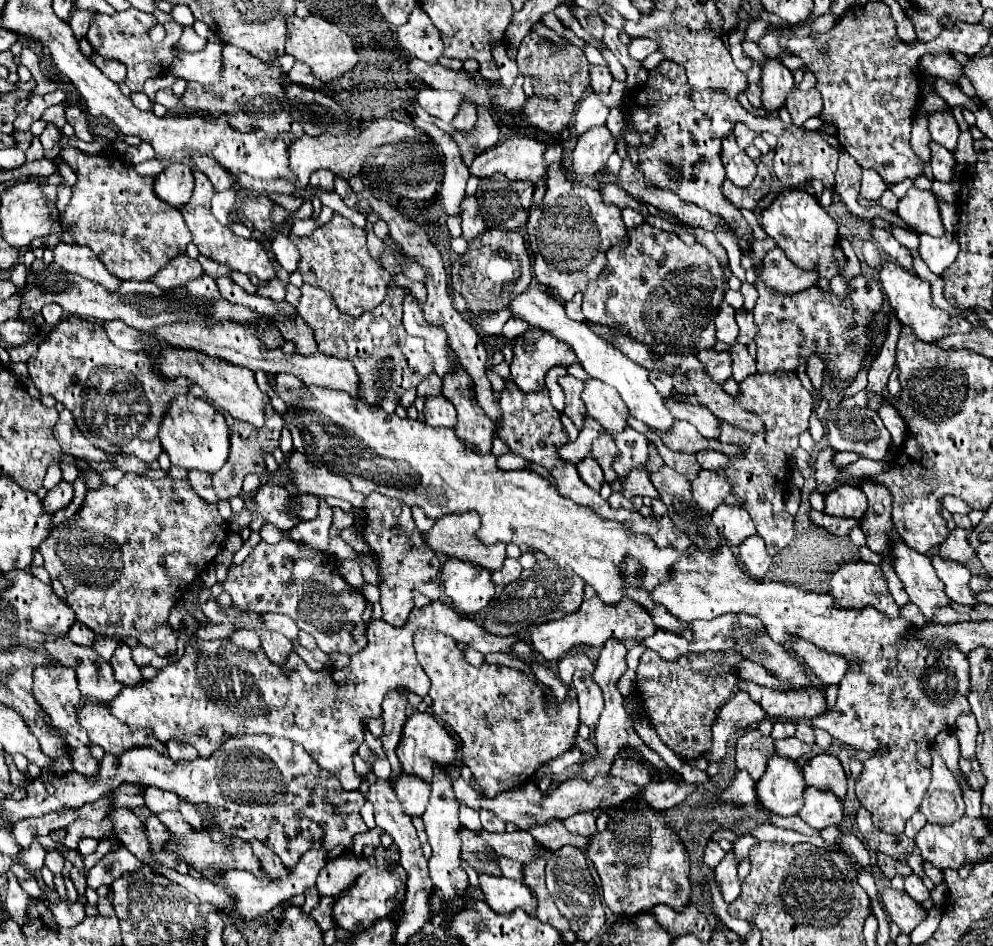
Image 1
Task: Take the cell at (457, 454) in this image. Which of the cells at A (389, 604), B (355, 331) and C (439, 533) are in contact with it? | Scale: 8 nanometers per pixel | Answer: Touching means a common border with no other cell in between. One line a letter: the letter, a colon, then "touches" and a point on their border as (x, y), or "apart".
A: touches (390, 498)
B: touches (376, 406)
C: touches (479, 526)

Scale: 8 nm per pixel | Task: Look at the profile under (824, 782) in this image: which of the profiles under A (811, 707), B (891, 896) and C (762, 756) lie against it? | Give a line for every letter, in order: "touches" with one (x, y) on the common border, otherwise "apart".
A: apart
B: apart
C: apart

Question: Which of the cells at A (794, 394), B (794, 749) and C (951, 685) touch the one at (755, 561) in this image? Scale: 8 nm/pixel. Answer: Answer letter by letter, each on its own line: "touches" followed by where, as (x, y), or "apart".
A: touches (764, 544)
B: apart
C: touches (745, 571)

